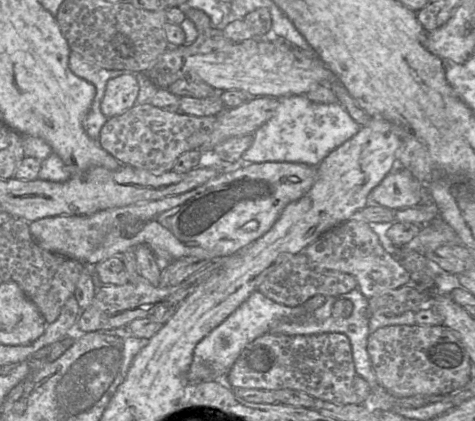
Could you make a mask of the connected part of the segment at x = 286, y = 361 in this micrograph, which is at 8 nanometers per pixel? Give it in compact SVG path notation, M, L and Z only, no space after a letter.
M268 332L244 348L225 382L233 389L293 389L335 404L358 404L353 386L356 376L351 343L345 334L289 336Z

